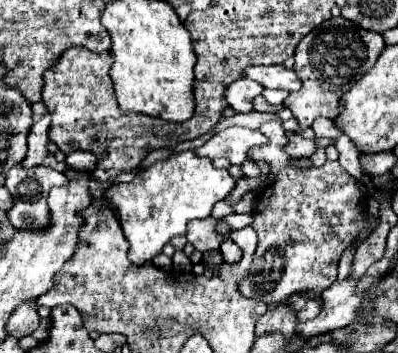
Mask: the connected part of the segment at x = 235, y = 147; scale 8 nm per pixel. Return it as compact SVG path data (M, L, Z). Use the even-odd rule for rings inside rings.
M227 128L223 132L213 134L201 148L195 150L197 156L209 156L211 160L215 158L229 158L231 164L241 166L247 158L247 150L253 146L265 144L267 138L259 130L249 130L249 128Z

